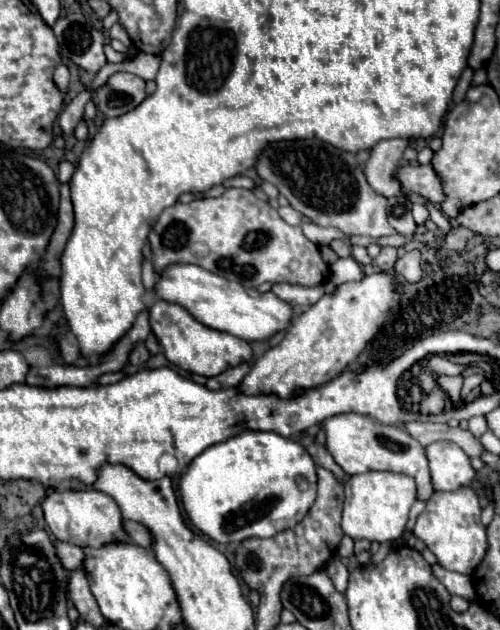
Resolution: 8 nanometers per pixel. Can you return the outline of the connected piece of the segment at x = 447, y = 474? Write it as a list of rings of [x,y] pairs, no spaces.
[[[448,440],[432,442],[426,448],[426,458],[430,464],[430,476],[434,490],[456,490],[460,486],[470,486],[474,480],[474,468],[460,446]]]

